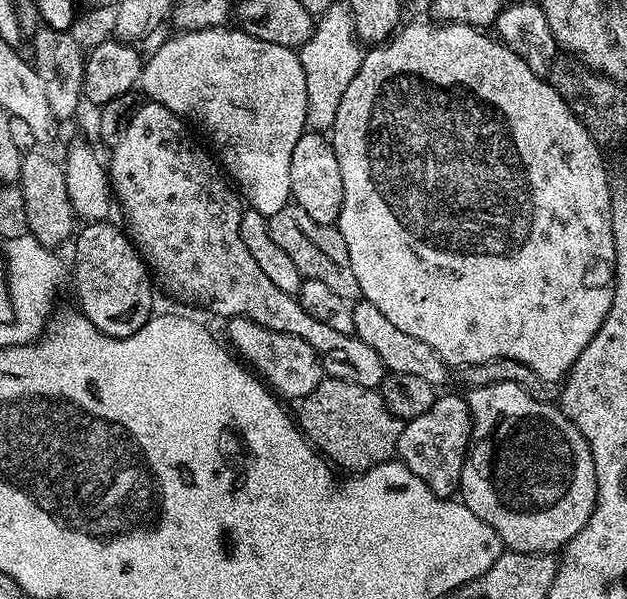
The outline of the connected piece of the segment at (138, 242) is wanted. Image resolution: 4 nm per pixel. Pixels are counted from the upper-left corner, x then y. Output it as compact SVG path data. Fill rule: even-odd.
M146 100L135 119L131 119L131 127L127 127L119 143L112 146L113 158L107 161L111 193L116 204L117 201L121 204L121 213L125 216L124 228L129 240L149 266L156 284L185 301L198 301L206 305L211 312L218 313L221 319L246 317L255 319L255 323L271 331L295 335L303 339L303 343L311 343L321 358L324 376L347 379L347 383L359 383L368 389L377 389L387 372L383 359L379 359L379 355L375 355L375 351L371 351L371 347L367 347L367 343L363 343L356 335L342 335L340 331L327 327L327 323L311 319L311 315L303 311L296 296L279 291L279 287L275 287L275 283L271 283L271 279L267 279L267 274L259 268L259 263L255 263L241 234L242 198L223 176L218 162L214 158L213 162L205 154L204 147L185 128L186 122L177 114L159 103Z

